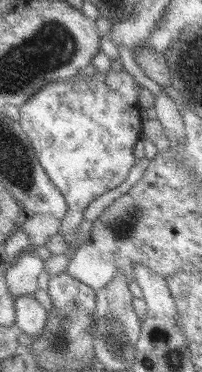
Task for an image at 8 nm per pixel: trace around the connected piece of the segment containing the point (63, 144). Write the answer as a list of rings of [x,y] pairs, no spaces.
[[[108,69],[91,76],[77,78],[74,75],[67,80],[45,84],[18,108],[18,125],[29,139],[35,159],[51,184],[59,190],[67,206],[60,220],[59,235],[75,232],[82,222],[87,204],[103,192],[119,186],[135,164],[133,149],[141,137],[142,123],[137,102],[139,87],[125,70]]]

